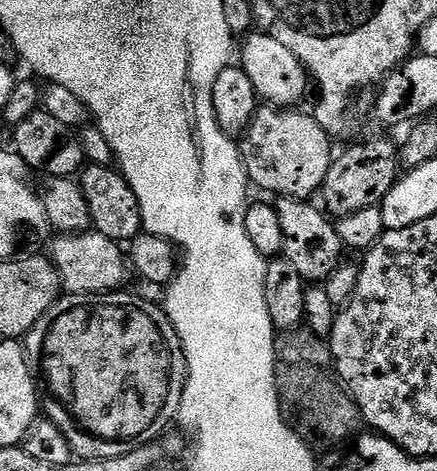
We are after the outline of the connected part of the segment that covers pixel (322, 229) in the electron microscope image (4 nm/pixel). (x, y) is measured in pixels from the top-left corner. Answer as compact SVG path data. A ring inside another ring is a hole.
M282 197L276 201L275 209L281 232L282 257L303 282L317 284L326 281L339 264L345 247L330 217L322 209L317 210L311 205L308 201Z

